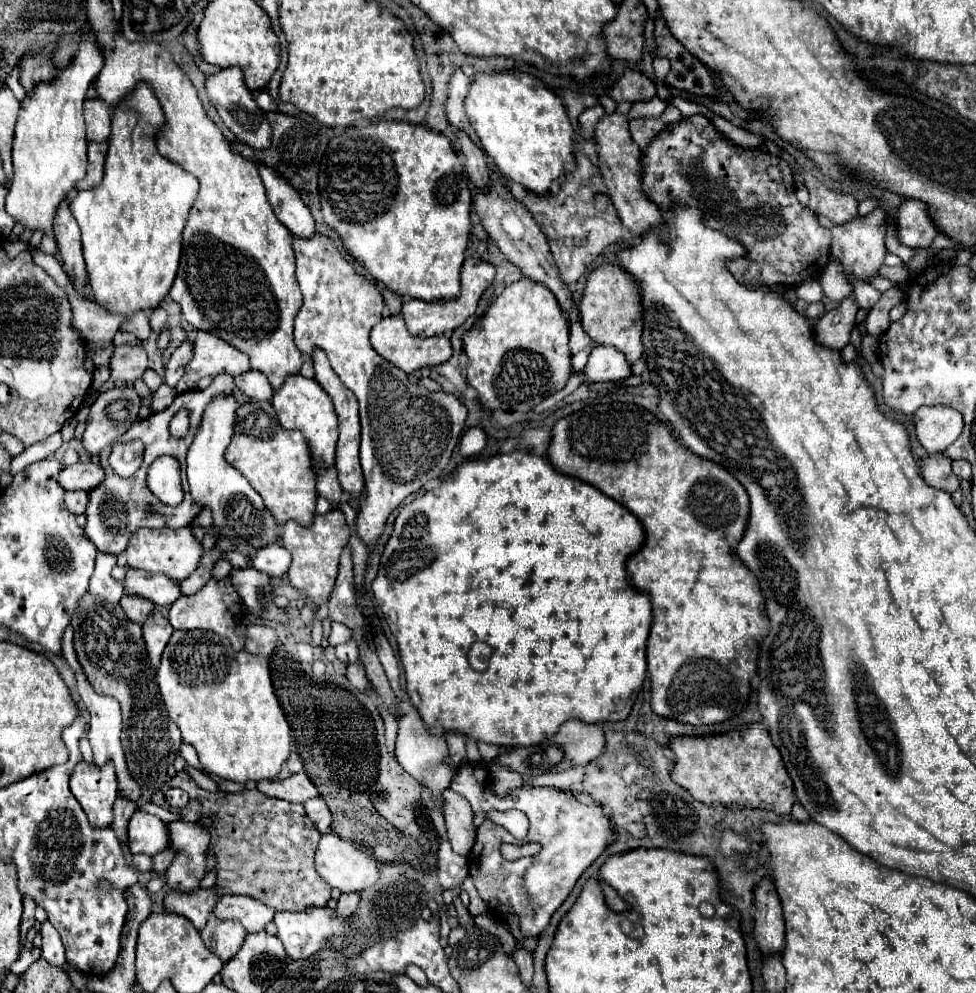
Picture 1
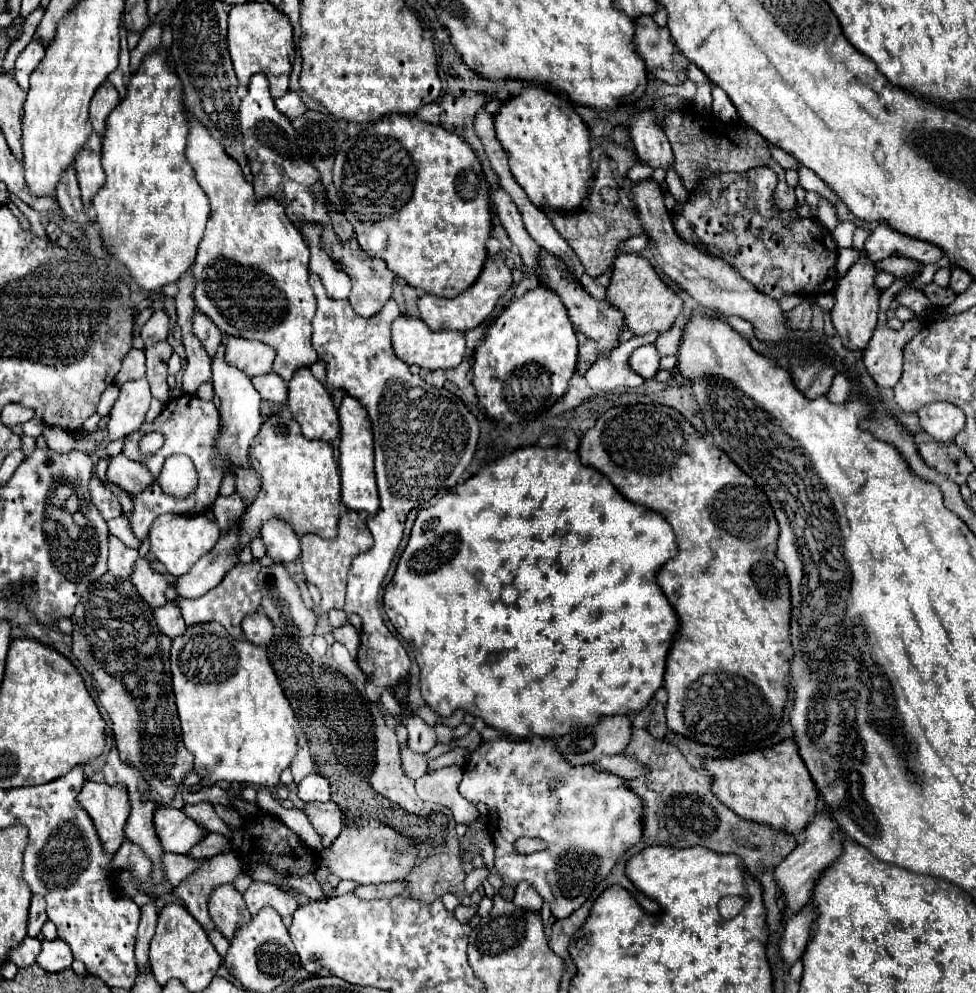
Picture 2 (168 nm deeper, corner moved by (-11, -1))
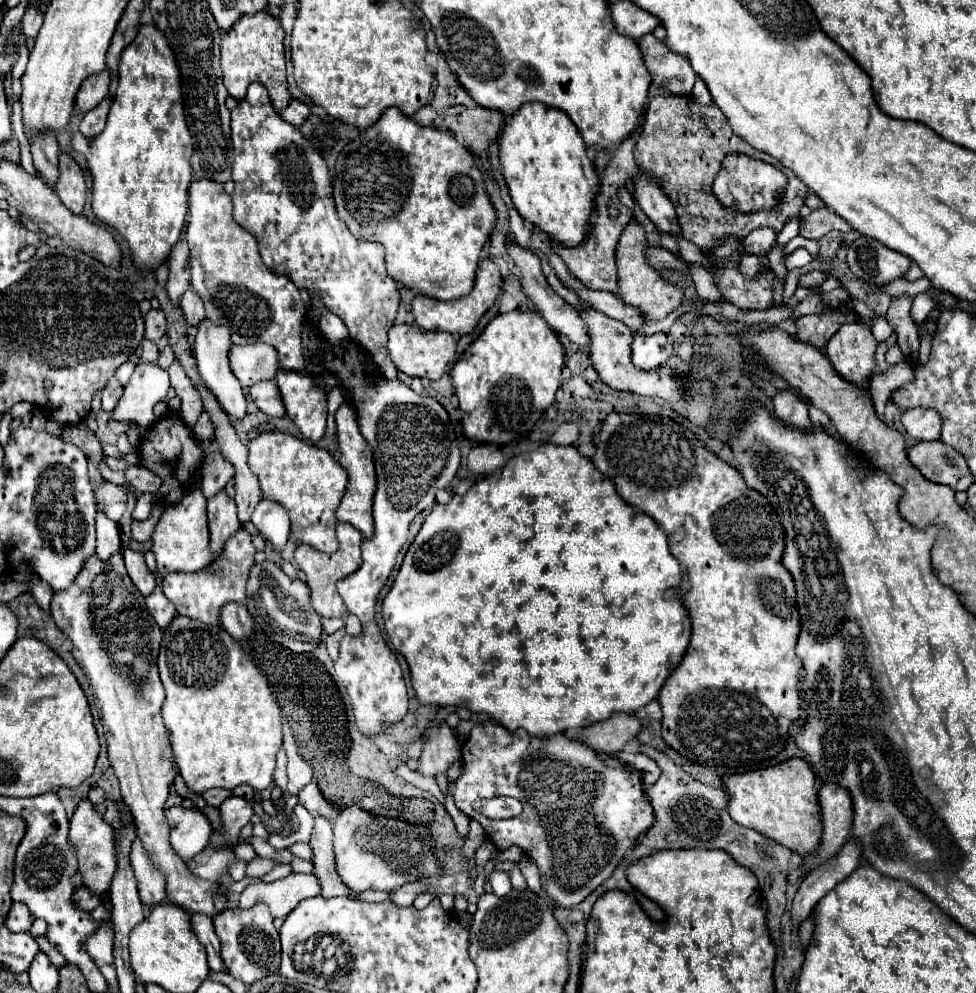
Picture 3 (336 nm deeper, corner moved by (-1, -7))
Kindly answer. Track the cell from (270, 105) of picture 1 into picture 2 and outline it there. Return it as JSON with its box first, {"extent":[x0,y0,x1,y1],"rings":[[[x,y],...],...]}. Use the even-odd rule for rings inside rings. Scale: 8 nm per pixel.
{"extent":[275,92,307,118],"rings":[[[287,92],[285,96],[277,98],[277,100],[275,100],[275,106],[277,106],[277,110],[283,112],[283,116],[287,116],[287,118],[297,118],[297,116],[301,116],[301,114],[307,110],[305,104],[301,102],[301,98],[299,98],[295,92]]]}

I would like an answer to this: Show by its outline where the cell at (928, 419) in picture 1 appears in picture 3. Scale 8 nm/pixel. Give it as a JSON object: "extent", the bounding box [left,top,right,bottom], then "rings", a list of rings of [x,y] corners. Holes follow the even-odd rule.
{"extent":[901,408,941,440],"rings":[[[913,408],[905,410],[901,416],[905,432],[915,440],[937,440],[941,436],[941,418],[935,410]]]}

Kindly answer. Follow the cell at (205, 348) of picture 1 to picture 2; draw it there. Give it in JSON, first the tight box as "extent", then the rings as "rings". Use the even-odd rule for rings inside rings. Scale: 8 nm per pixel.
{"extent":[225,336,275,378],"rings":[[[225,336],[225,360],[233,368],[239,368],[249,378],[271,372],[271,364],[275,358],[275,350],[263,342],[245,340],[245,338],[229,338]]]}

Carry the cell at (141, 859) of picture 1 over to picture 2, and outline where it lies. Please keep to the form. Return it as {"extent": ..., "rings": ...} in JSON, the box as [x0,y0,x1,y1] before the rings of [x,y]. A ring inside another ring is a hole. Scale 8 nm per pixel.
{"extent":[161,854,201,886],"rings":[[[163,854],[161,864],[163,864],[165,880],[171,886],[177,886],[187,874],[191,874],[193,870],[197,870],[201,866],[201,860],[191,860],[185,854]]]}

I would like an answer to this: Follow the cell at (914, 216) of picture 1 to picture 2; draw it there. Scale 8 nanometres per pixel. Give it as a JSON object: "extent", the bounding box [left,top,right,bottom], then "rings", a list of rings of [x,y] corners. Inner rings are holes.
{"extent":[865,222,943,262],"rings":[[[881,222],[873,230],[873,234],[867,238],[865,252],[871,260],[883,260],[887,256],[899,254],[899,256],[913,258],[919,262],[939,262],[943,256],[939,246],[925,242],[925,240],[905,236],[885,222]]]}

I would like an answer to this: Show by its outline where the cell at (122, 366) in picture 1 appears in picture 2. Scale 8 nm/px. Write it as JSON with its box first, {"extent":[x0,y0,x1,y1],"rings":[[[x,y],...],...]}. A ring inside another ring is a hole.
{"extent":[141,310,169,348],"rings":[[[163,310],[153,312],[153,316],[141,328],[141,338],[145,342],[145,348],[149,344],[155,344],[159,340],[165,340],[167,334],[169,334],[169,318],[167,318],[167,314]]]}

